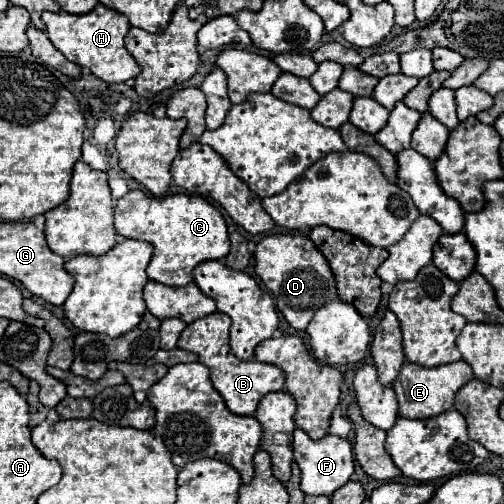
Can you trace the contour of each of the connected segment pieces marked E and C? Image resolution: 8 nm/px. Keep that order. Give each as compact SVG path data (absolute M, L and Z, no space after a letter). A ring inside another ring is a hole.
M464 360L444 364L444 366L434 366L434 368L424 368L408 362L402 366L398 378L392 384L398 398L398 412L404 418L434 418L454 406L456 392L472 378L474 378L472 368Z
M132 190L124 198L118 200L114 208L114 226L116 232L124 238L136 238L136 240L148 240L154 244L154 254L148 266L148 278L162 282L166 286L186 286L192 282L192 270L204 262L204 260L218 260L224 258L230 250L228 240L228 228L224 222L224 216L204 198L190 196L190 194L172 194L164 198L154 198L144 194L142 190Z

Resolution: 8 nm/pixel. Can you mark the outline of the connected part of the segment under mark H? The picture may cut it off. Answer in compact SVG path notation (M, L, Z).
M98 4L88 14L68 12L44 12L42 22L46 24L48 38L52 44L74 64L88 68L96 78L104 82L126 82L140 74L140 66L124 46L124 36L130 30L130 22L124 14Z

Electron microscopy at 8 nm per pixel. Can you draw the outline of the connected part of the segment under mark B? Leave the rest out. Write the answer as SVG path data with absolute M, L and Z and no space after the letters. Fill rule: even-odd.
M214 312L210 316L204 316L204 318L188 324L178 340L178 346L182 350L196 352L200 362L210 368L212 384L220 392L220 396L224 398L230 412L254 414L262 396L266 396L268 392L284 390L286 376L278 366L272 366L272 364L264 364L258 360L246 360L246 362L238 360L228 346L228 332L230 332L230 316Z

